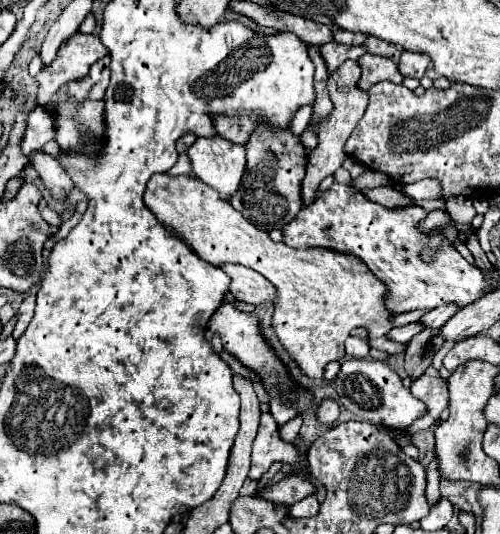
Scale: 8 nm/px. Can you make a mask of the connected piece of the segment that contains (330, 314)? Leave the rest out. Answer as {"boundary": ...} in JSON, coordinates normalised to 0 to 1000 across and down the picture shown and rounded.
{"boundary":[[[334,324],[306,328],[290,354],[290,384],[306,395],[306,403],[338,429],[354,433],[402,485],[426,496],[442,493],[474,493],[498,504],[518,507],[546,537],[550,537],[550,586],[546,586],[546,620],[566,646],[566,654],[578,661],[578,669],[602,687],[602,695],[622,710],[642,710],[646,691],[658,676],[678,676],[690,669],[690,635],[698,631],[702,616],[730,612],[738,620],[738,646],[750,654],[762,654],[770,661],[802,661],[814,646],[786,642],[770,635],[770,624],[786,612],[782,609],[782,586],[766,575],[770,556],[770,534],[742,515],[742,507],[726,496],[722,485],[702,478],[682,478],[658,466],[582,466],[570,455],[546,455],[538,440],[490,414],[490,406],[470,395],[434,358],[426,358],[406,339],[378,331],[378,328],[354,328],[342,331]]]}

